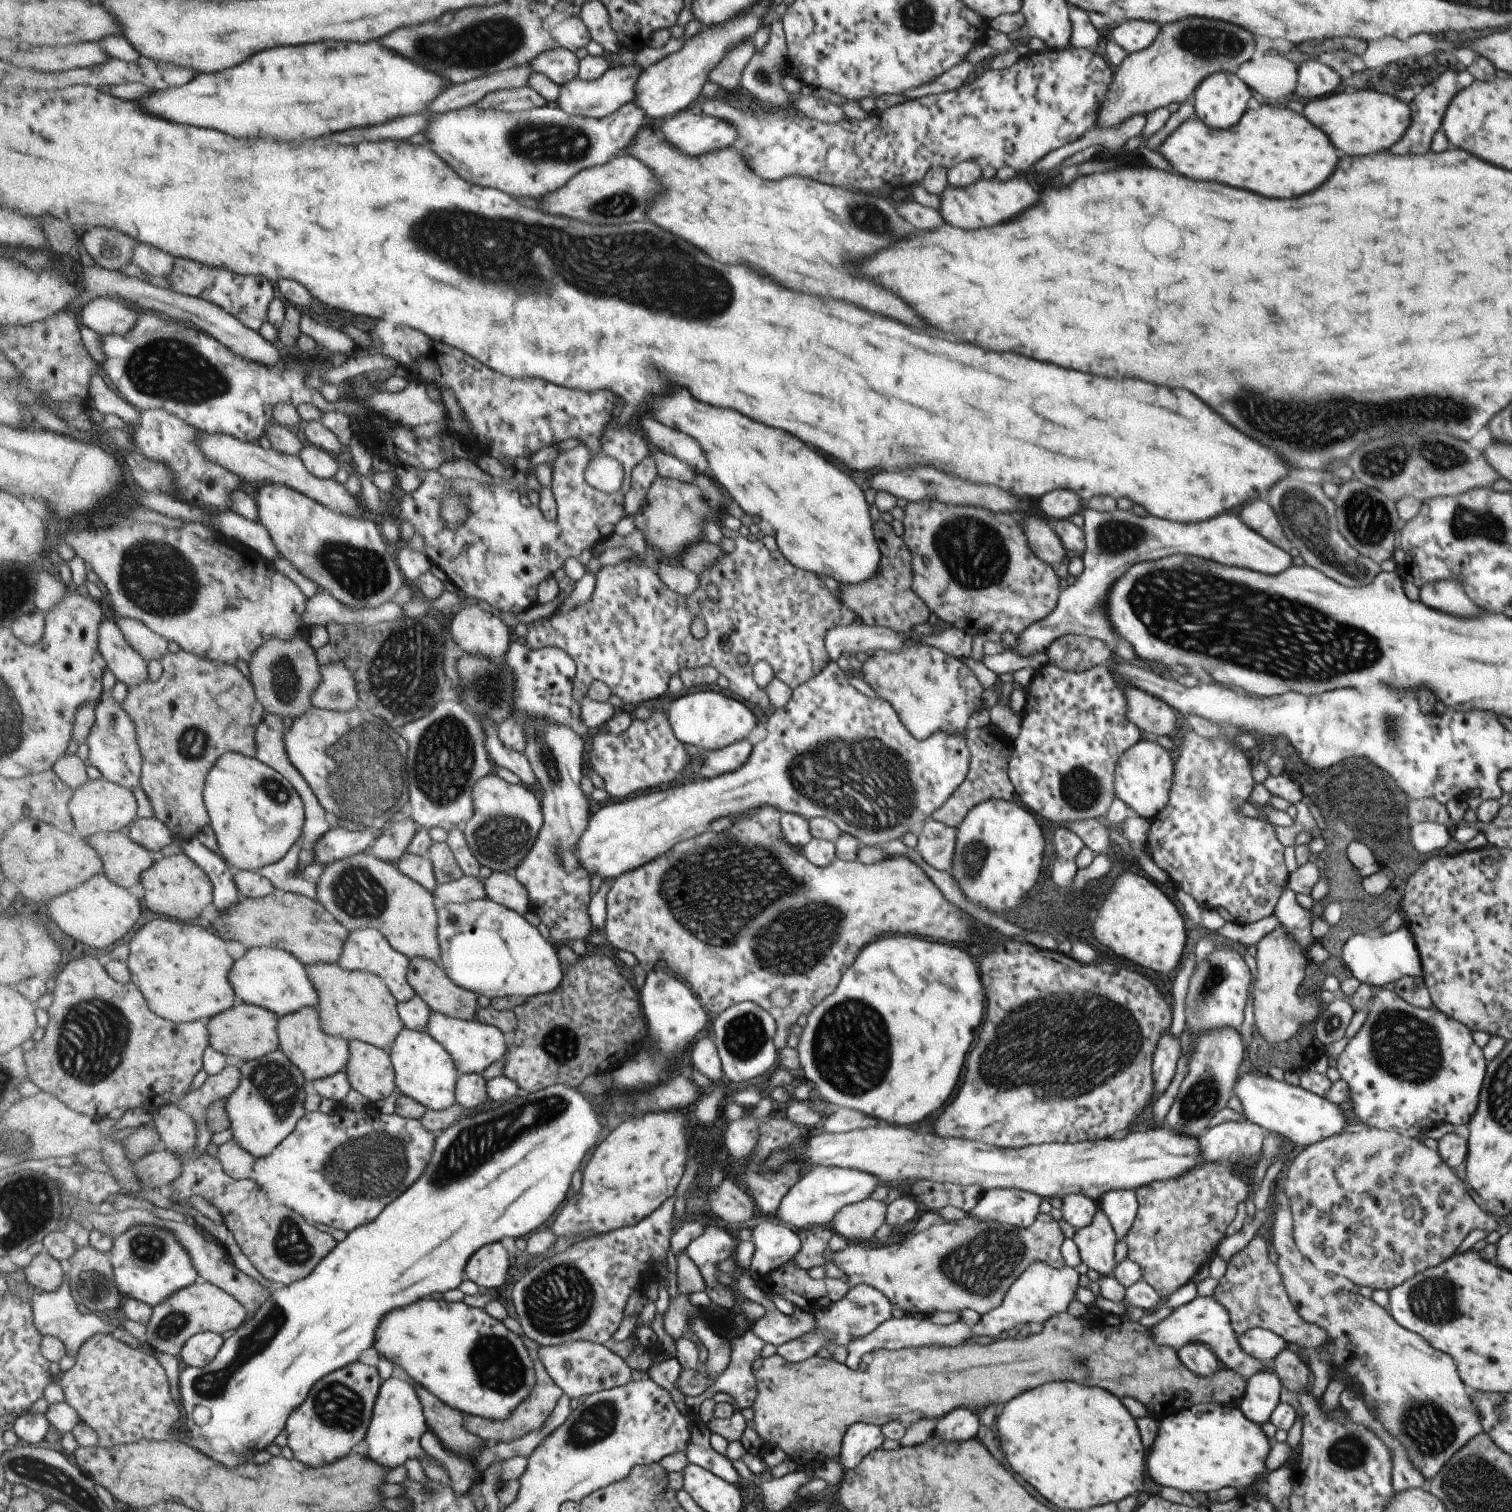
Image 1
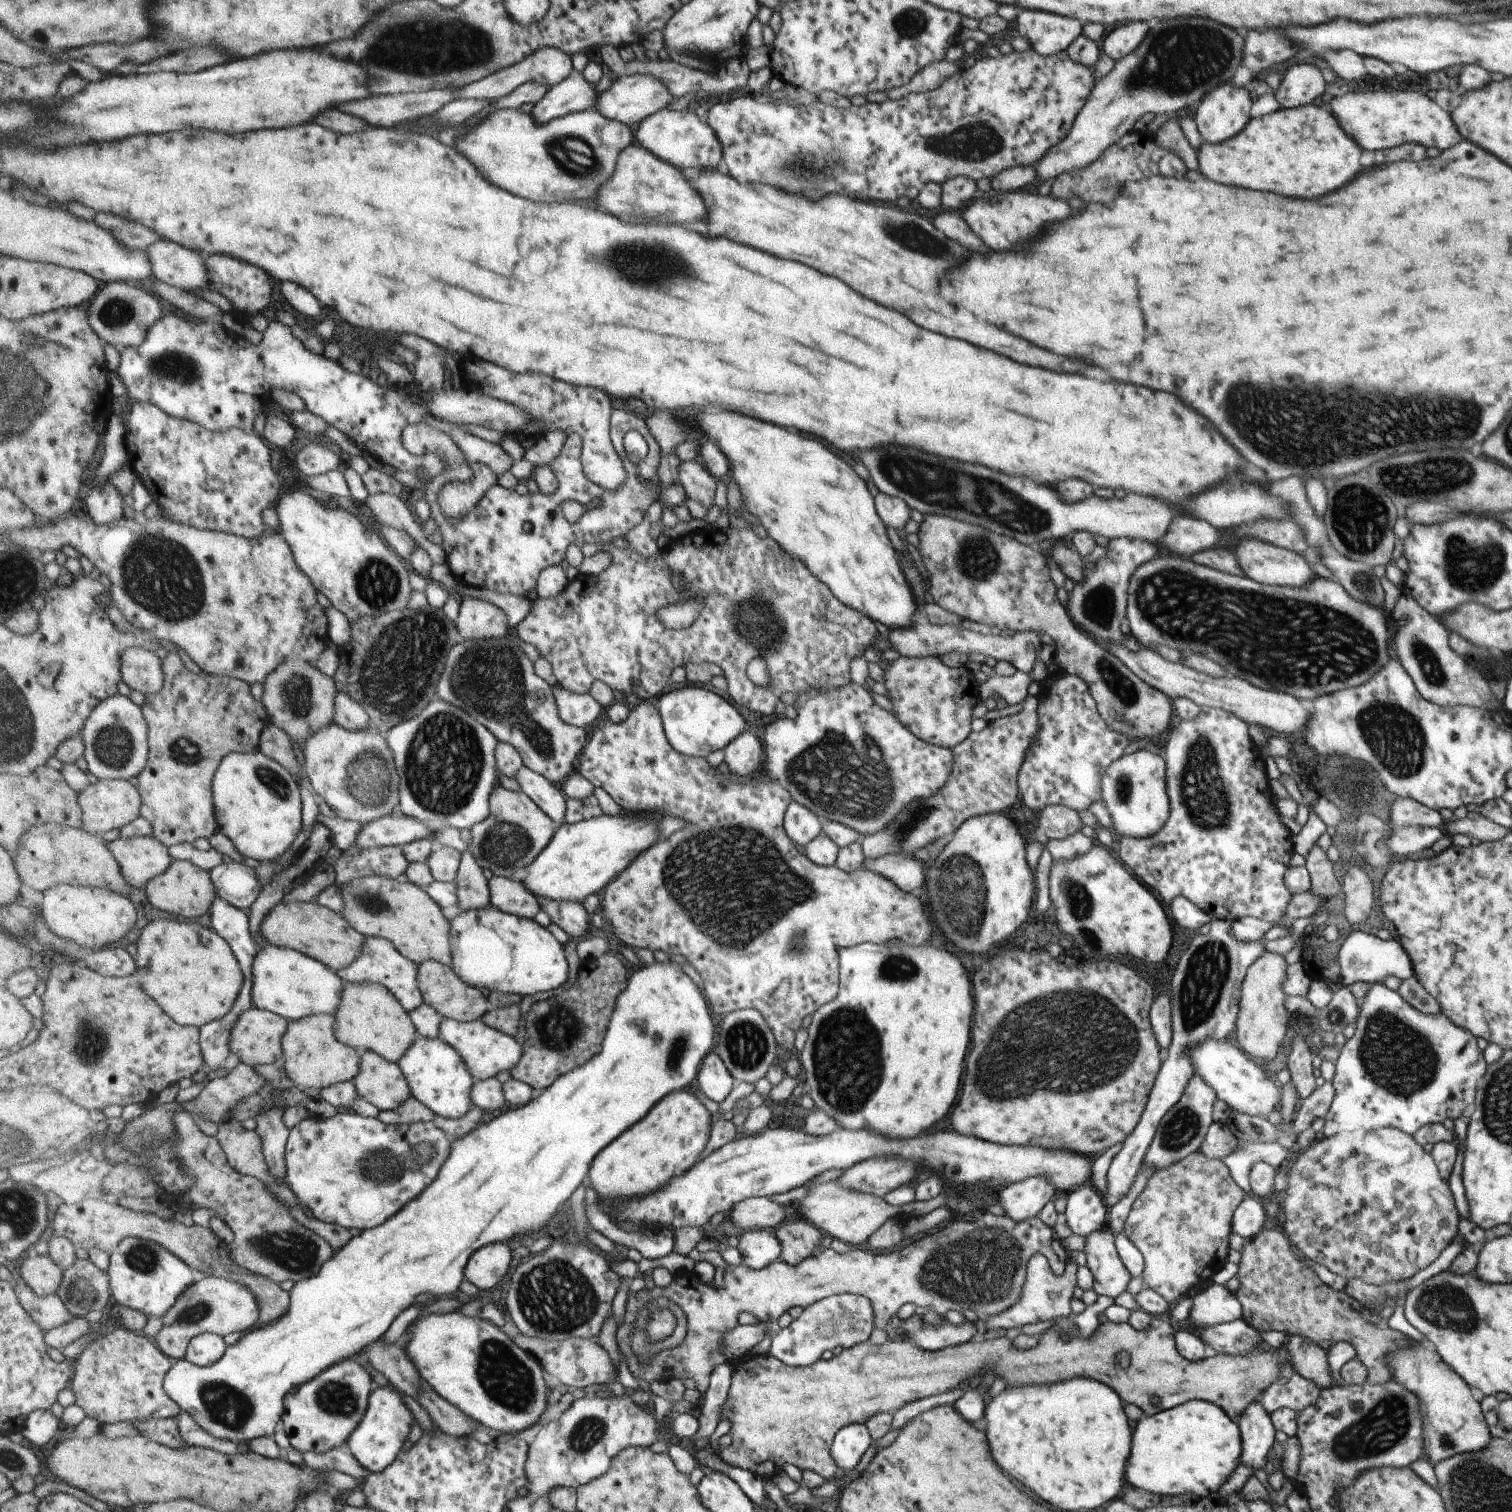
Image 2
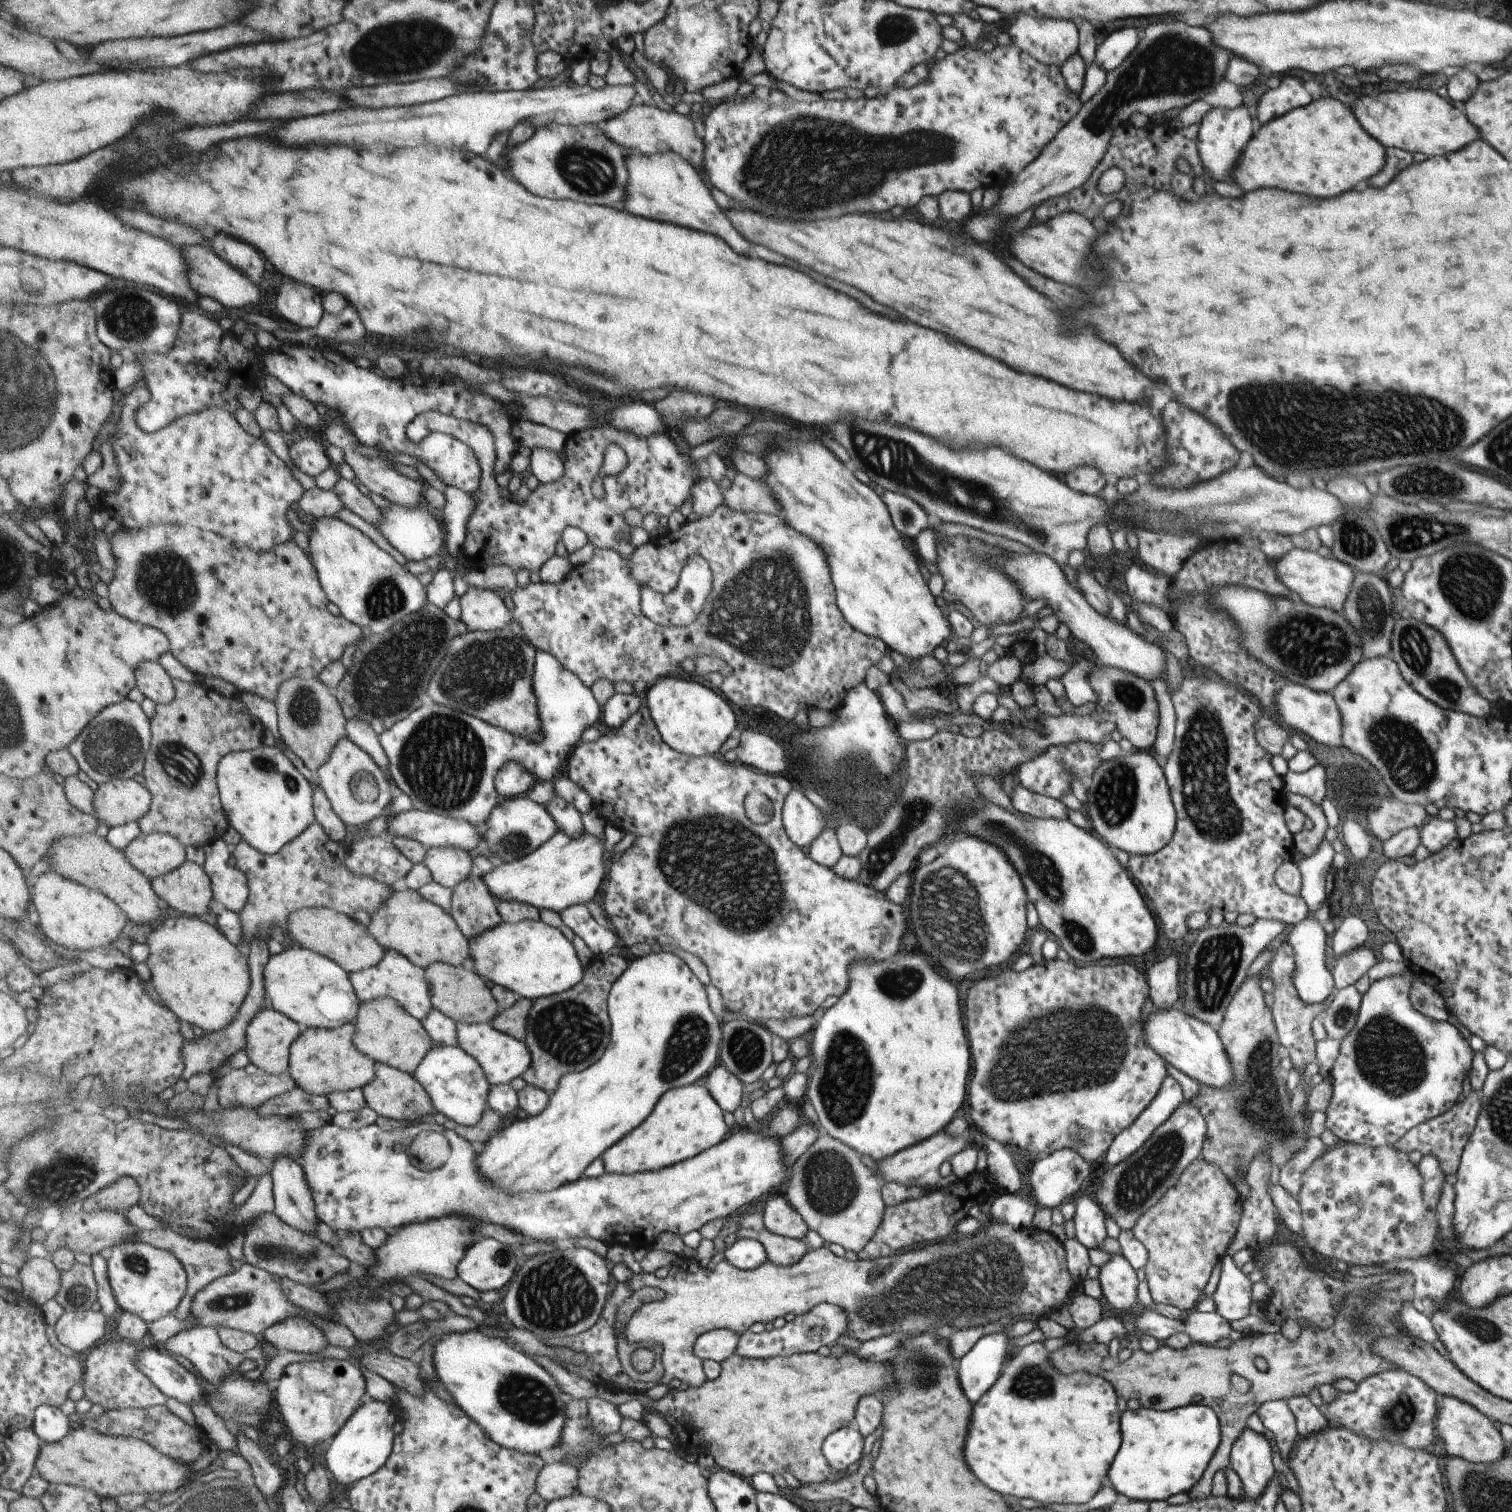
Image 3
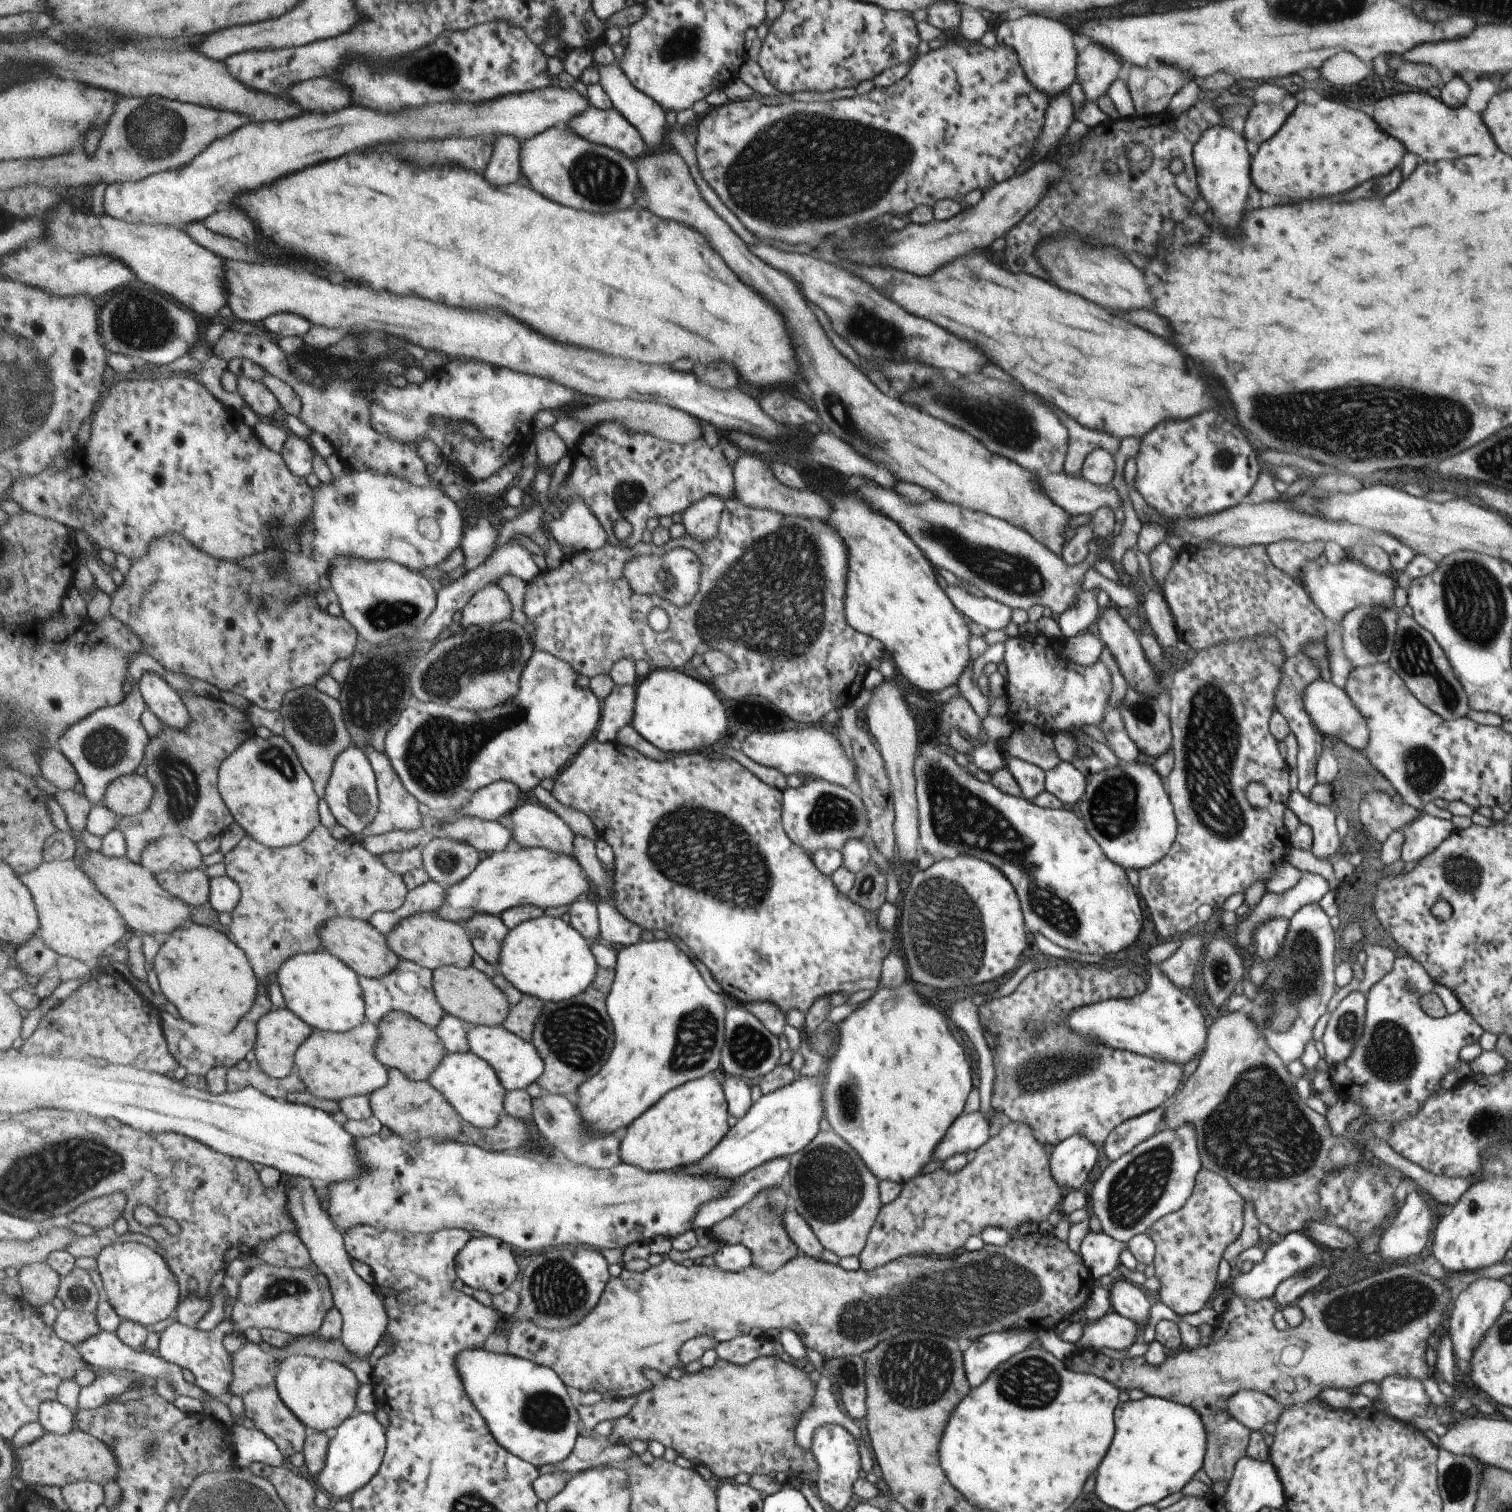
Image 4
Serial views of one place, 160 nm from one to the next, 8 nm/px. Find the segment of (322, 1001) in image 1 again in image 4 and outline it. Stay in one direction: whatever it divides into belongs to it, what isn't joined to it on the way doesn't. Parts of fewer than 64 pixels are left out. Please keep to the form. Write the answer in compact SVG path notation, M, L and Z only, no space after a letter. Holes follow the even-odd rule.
M403 1011L388 1012L377 1025L380 1030L378 1043L374 1052L378 1059L389 1069L399 1069L405 1076L414 1081L429 1080L434 1068L447 1054L446 1045L435 1029L422 1020Z

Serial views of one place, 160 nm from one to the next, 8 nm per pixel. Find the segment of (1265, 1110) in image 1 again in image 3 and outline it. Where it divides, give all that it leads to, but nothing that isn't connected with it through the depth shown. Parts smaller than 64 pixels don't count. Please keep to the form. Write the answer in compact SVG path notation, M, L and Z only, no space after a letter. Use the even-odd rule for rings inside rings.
M1172 1007L1166 1011L1152 1011L1149 1019L1142 1020L1142 1023L1144 1041L1164 1060L1165 1064L1171 1064L1205 1087L1226 1089L1234 1084L1234 1072L1229 1057L1218 1034L1207 1023L1189 1016L1182 1009L1177 1010Z

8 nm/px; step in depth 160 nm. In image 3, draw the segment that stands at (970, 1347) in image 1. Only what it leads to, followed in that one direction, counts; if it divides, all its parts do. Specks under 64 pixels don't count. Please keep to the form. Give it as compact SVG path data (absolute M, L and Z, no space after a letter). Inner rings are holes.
M1379 1284L1348 1291L1338 1306L1334 1322L1328 1329L1301 1327L1299 1336L1294 1341L1287 1340L1277 1332L1262 1335L1246 1334L1226 1348L1219 1348L1216 1345L1190 1343L1183 1350L1173 1350L1164 1344L1157 1345L1148 1353L1140 1348L1132 1350L1131 1355L1123 1362L1114 1362L1108 1359L1108 1345L1105 1343L1079 1344L1067 1342L1058 1350L1048 1352L1046 1355L1051 1366L1061 1374L1068 1375L1074 1372L1084 1372L1097 1375L1111 1384L1117 1398L1123 1398L1125 1401L1133 1398L1133 1400L1139 1402L1141 1407L1146 1409L1168 1411L1195 1402L1208 1406L1219 1419L1220 1441L1215 1449L1213 1458L1206 1466L1206 1470L1203 1471L1198 1482L1186 1492L1191 1501L1199 1500L1200 1498L1207 1498L1211 1494L1211 1478L1214 1472L1227 1467L1227 1456L1230 1455L1231 1445L1245 1428L1246 1418L1251 1413L1255 1413L1260 1404L1263 1404L1265 1401L1274 1401L1275 1399L1286 1401L1293 1395L1306 1395L1310 1389L1313 1390L1315 1387L1329 1388L1335 1379L1349 1379L1354 1383L1358 1383L1380 1372L1395 1369L1396 1366L1394 1364L1384 1361L1370 1350L1370 1342L1379 1335L1397 1336L1406 1332L1398 1316L1399 1308L1403 1303L1401 1298L1401 1296L1397 1295L1397 1292L1383 1290L1383 1288L1379 1287ZM1363 1324L1371 1324L1371 1330L1368 1333L1363 1335L1350 1334L1351 1330L1357 1330ZM845 1351L839 1358L834 1358L831 1355L821 1356L815 1353L801 1353L788 1357L769 1357L766 1359L754 1359L739 1356L733 1353L727 1360L721 1363L721 1376L714 1381L707 1381L699 1388L688 1387L684 1391L669 1391L663 1398L653 1402L654 1408L663 1416L664 1420L671 1426L679 1439L684 1439L686 1443L691 1443L695 1439L705 1442L705 1451L713 1456L716 1464L722 1469L727 1469L729 1472L735 1472L736 1475L743 1476L744 1479L749 1479L755 1472L766 1472L767 1474L780 1474L782 1472L791 1472L793 1478L798 1480L800 1484L821 1484L830 1481L834 1476L832 1468L825 1460L825 1457L820 1451L823 1441L826 1436L829 1436L834 1430L841 1427L847 1427L853 1424L855 1407L858 1400L865 1395L877 1395L892 1388L894 1384L894 1372L891 1365L886 1361L867 1360L865 1357L860 1357L851 1351ZM1233 1374L1237 1374L1237 1376L1241 1376L1241 1378L1245 1378L1249 1382L1247 1392L1238 1392L1231 1386L1231 1376Z

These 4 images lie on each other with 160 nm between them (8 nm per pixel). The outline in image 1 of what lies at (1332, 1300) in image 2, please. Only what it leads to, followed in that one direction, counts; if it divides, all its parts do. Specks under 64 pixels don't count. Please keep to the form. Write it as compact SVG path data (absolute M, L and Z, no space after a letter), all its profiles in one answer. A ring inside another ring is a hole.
M1265 1232L1255 1234L1243 1250L1226 1262L1225 1273L1215 1284L1210 1298L1225 1309L1228 1323L1236 1336L1258 1328L1274 1332L1287 1343L1294 1342L1305 1349L1320 1348L1326 1341L1324 1330L1305 1322L1290 1304L1276 1264L1267 1259L1268 1245L1269 1239Z

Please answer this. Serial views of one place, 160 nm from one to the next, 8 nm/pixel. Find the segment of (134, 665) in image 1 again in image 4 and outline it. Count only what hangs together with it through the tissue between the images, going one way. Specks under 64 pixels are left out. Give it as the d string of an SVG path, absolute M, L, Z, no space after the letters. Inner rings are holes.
M146 672L137 683L145 702L162 722L163 726L186 729L190 723L190 712L186 702L165 678Z

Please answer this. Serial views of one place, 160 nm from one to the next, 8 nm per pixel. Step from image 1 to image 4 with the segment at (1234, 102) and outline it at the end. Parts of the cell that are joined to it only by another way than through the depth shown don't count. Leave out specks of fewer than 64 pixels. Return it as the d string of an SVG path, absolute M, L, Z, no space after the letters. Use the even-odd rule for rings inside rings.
M1211 125L1199 135L1192 146L1193 168L1196 170L1198 194L1205 198L1205 202L1213 208L1217 220L1227 230L1227 234L1235 232L1235 226L1241 220L1243 204L1247 200L1250 157L1245 149L1244 136L1236 133L1231 125Z

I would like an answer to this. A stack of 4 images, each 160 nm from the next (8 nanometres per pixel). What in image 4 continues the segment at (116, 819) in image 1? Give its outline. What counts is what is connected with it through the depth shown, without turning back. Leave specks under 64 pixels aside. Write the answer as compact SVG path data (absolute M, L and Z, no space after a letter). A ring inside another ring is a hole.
M133 773L119 777L109 785L103 804L119 818L130 817L145 812L151 806L155 791L147 776Z

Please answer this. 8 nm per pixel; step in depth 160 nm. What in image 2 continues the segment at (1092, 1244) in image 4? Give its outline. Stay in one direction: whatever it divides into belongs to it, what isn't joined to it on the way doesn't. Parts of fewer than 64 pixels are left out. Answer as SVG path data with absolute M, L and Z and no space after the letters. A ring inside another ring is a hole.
M1083 1186L1065 1196L1065 1222L1072 1233L1084 1237L1106 1226L1106 1208L1094 1189Z

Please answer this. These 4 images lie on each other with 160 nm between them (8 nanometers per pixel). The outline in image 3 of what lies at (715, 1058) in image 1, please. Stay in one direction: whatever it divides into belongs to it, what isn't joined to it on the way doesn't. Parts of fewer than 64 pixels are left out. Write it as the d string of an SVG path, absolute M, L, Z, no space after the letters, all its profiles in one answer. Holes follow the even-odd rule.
M719 1064L717 1068L709 1071L703 1083L711 1089L721 1108L731 1113L739 1106L741 1094L746 1087L723 1064Z

